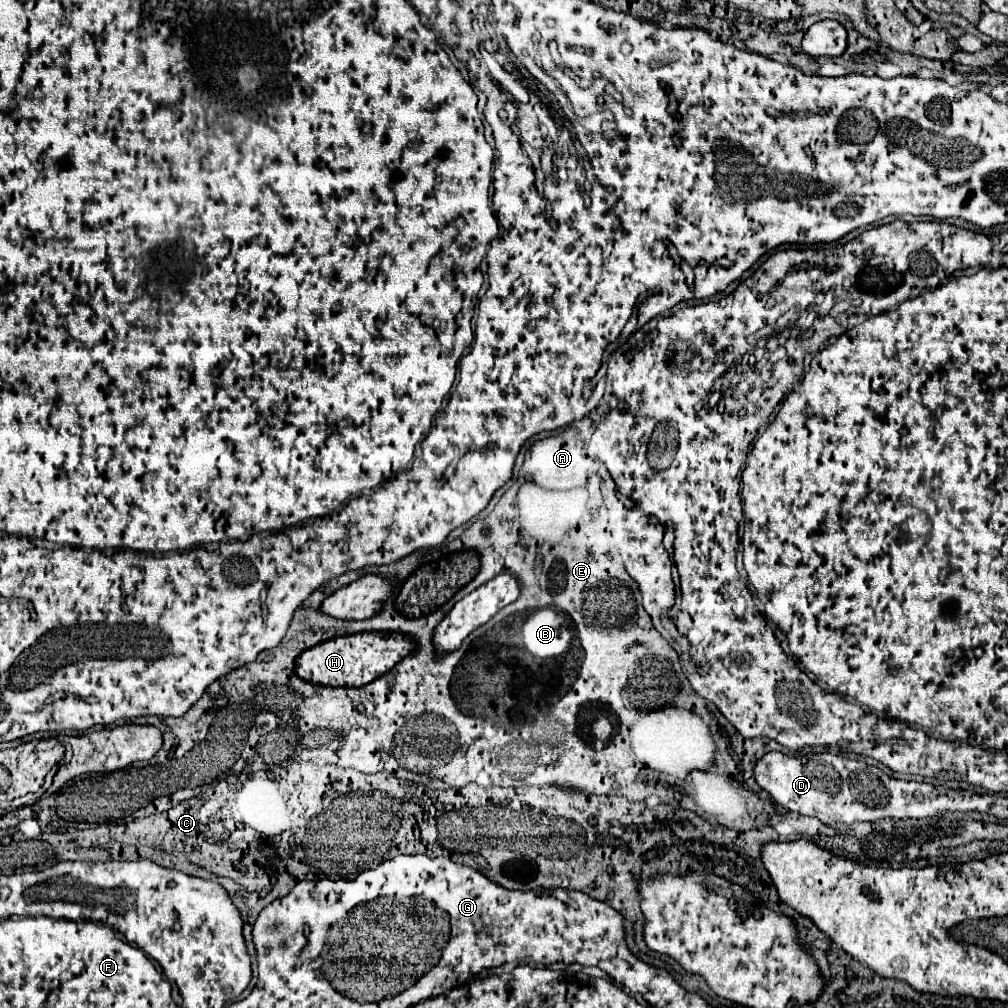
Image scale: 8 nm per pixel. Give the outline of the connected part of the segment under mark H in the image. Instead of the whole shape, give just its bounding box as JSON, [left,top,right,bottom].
[296,632,414,688]

